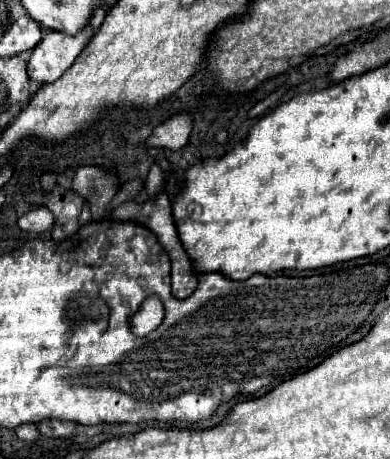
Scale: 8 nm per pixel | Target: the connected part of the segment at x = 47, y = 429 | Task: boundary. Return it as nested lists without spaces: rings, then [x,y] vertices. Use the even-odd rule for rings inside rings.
[[[47,420],[47,422],[41,422],[37,424],[37,430],[39,434],[43,436],[71,436],[75,432],[75,424],[73,422],[59,422],[59,420]]]

